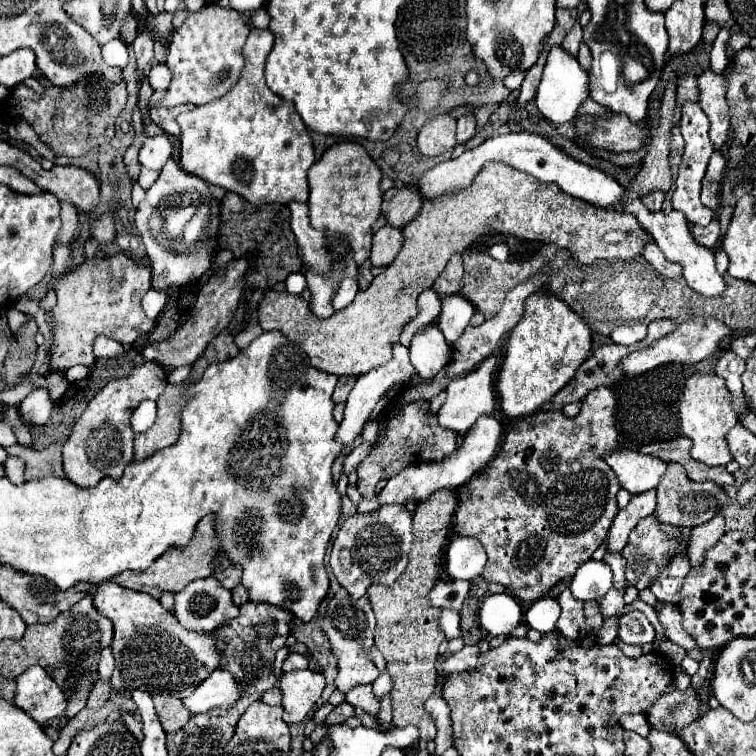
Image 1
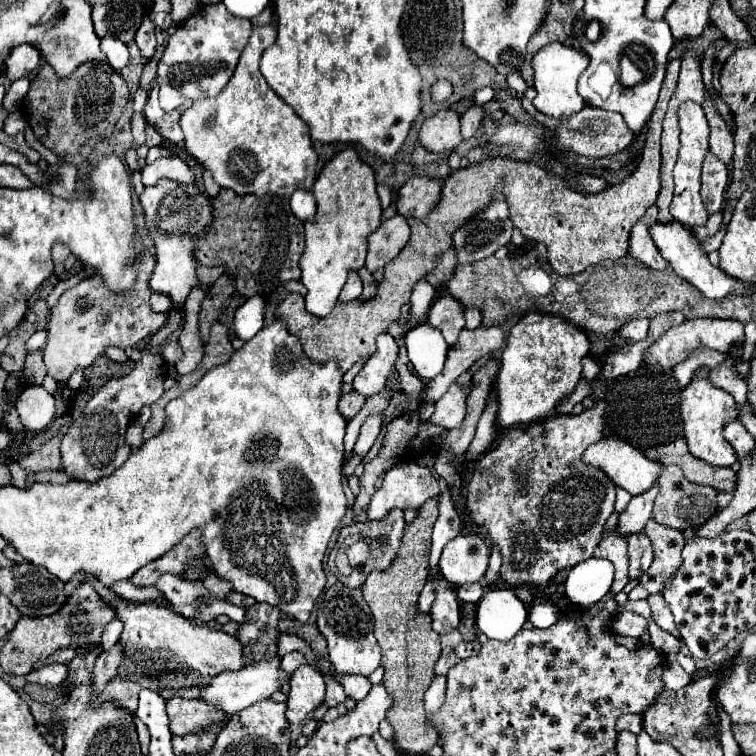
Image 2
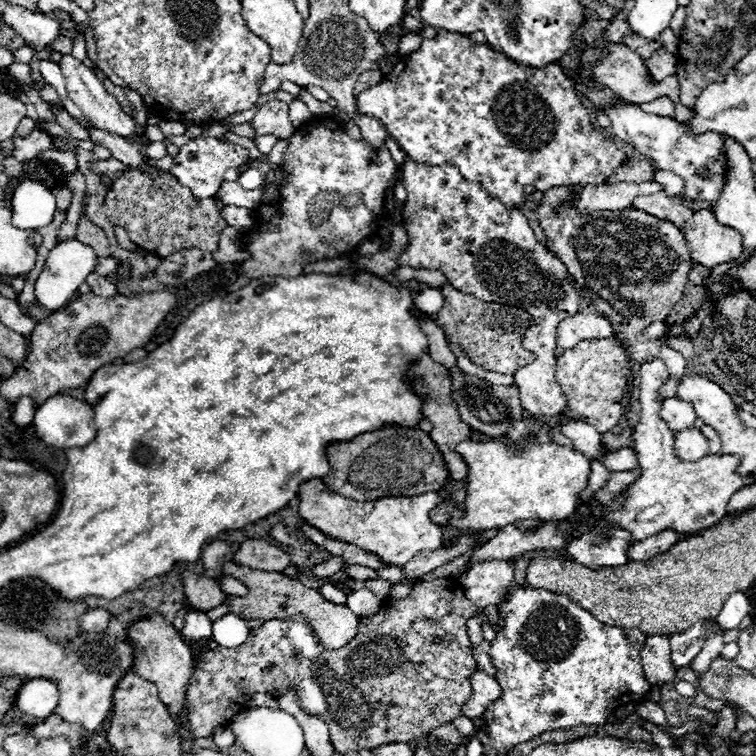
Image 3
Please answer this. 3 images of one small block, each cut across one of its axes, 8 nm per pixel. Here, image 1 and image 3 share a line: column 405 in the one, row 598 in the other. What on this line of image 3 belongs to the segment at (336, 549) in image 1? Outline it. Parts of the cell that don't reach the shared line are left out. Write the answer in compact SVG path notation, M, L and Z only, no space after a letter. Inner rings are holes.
M520 586L506 598L504 604L500 604L498 626L500 630L492 642L490 658L498 668L496 680L504 694L494 704L490 704L482 716L488 728L486 734L490 736L498 754L504 754L514 744L528 742L546 730L562 730L580 724L602 726L610 720L616 706L636 704L650 690L640 662L646 634L636 626L622 628L604 624L564 594L554 594L544 588Z

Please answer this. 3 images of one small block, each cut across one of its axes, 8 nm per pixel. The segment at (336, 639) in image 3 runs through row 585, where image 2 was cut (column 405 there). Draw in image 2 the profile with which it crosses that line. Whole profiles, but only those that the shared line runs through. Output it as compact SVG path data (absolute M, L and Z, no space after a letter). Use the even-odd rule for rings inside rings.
M680 58L670 60L668 72L660 90L658 104L648 120L646 144L642 148L642 158L638 168L630 178L598 194L580 194L572 190L560 176L548 172L546 168L532 162L516 162L510 158L488 158L480 164L454 170L442 188L442 200L424 220L408 218L412 228L408 244L402 252L384 266L384 282L378 284L378 294L370 302L336 302L334 310L326 318L312 316L304 308L304 298L300 294L288 294L284 288L278 288L276 294L282 296L276 316L284 318L288 330L296 334L302 342L304 352L314 362L336 360L338 366L346 372L364 356L376 352L376 336L386 332L388 324L398 320L402 304L410 300L412 284L422 280L434 264L434 258L452 246L452 232L460 228L472 214L482 210L496 186L498 180L504 180L504 198L510 206L510 220L528 240L546 244L548 260L552 270L562 276L574 276L586 270L600 260L618 260L628 252L630 228L644 216L644 212L656 202L660 190L660 132L662 120L666 114L668 100L676 88L680 72Z

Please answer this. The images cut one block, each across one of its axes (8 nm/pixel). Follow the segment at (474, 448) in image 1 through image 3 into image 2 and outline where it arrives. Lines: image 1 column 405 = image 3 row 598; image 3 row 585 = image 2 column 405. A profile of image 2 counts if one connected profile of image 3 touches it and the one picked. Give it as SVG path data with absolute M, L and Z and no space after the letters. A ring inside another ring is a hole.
M400 462L386 472L382 488L372 496L368 504L368 518L380 520L392 508L418 510L428 498L436 498L438 494L438 480L428 468L412 462Z

